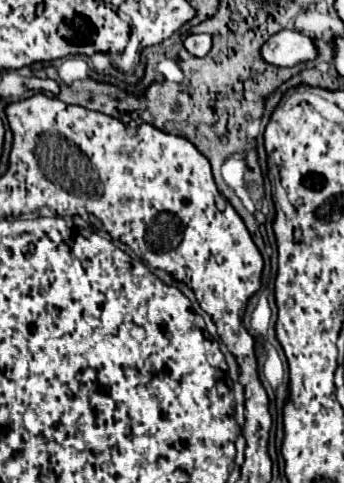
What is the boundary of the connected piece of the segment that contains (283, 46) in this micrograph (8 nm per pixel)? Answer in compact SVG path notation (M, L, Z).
M281 30L269 38L261 48L261 56L265 62L275 66L293 68L301 62L311 62L319 54L313 38L297 32L297 30Z

